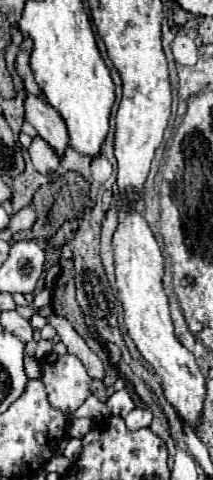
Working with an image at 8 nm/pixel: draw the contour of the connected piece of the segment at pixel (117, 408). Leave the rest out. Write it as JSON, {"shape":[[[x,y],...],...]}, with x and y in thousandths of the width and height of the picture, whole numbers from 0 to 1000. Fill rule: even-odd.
{"shape":[[[577,810],[577,815],[540,815],[540,819],[502,831],[502,848],[512,848],[512,856],[587,869],[587,865],[634,848],[634,840],[624,840],[606,815]]]}

